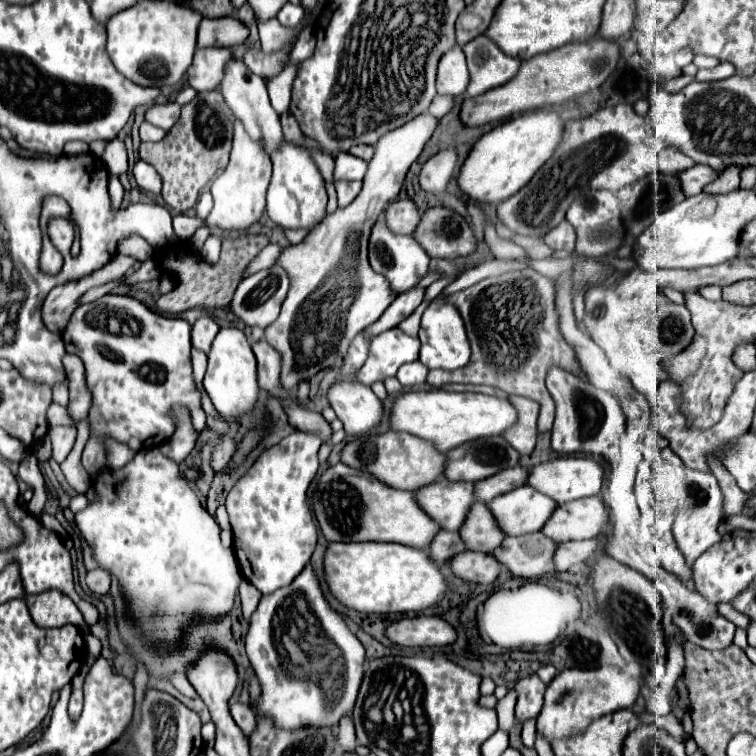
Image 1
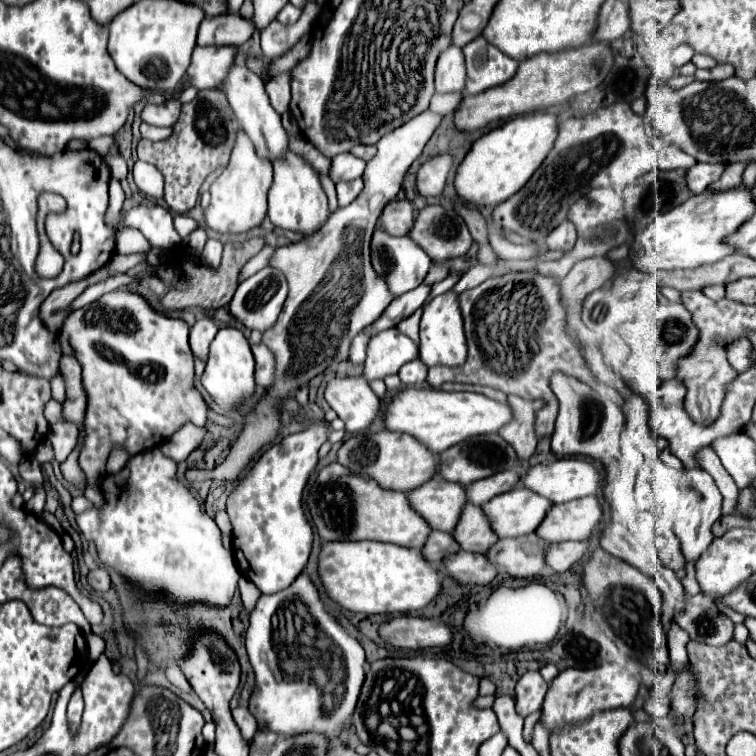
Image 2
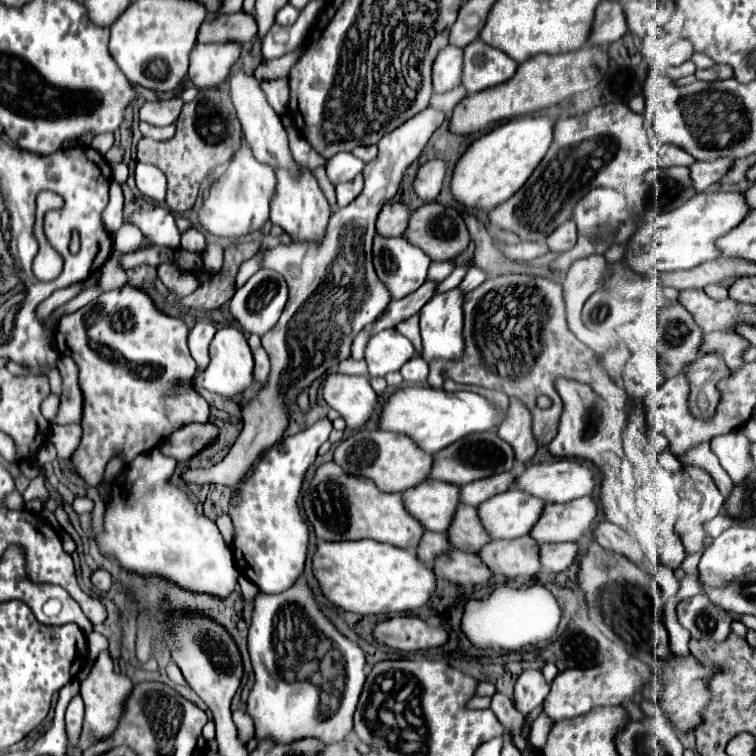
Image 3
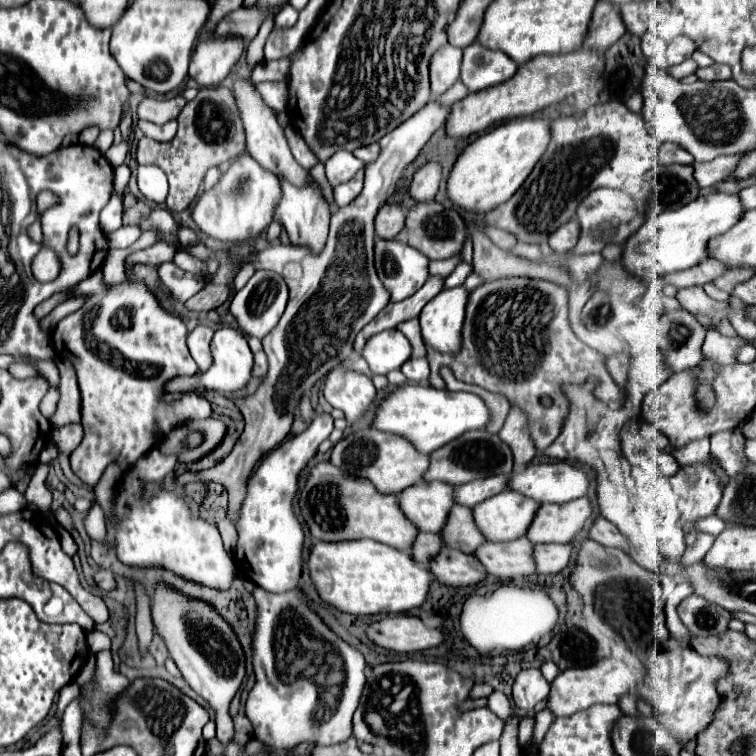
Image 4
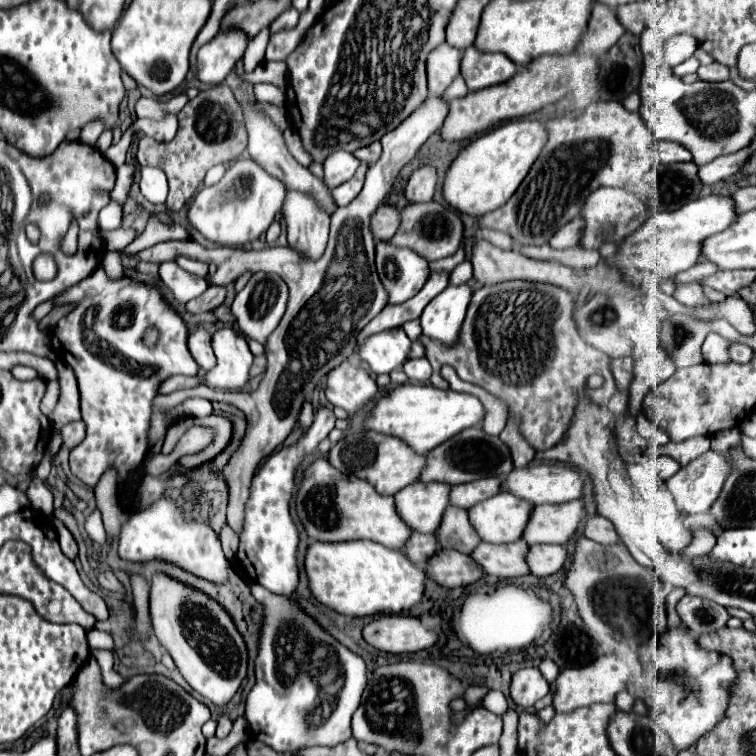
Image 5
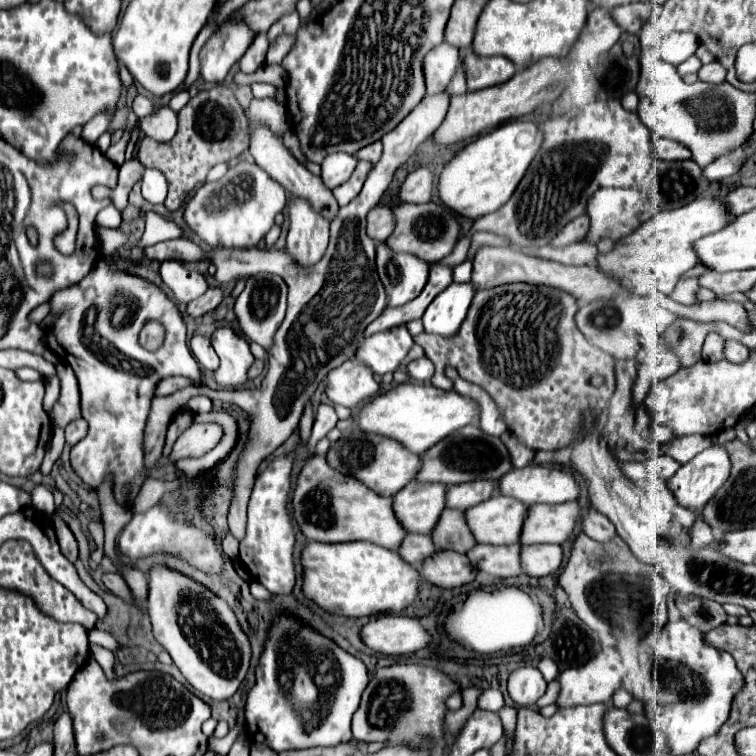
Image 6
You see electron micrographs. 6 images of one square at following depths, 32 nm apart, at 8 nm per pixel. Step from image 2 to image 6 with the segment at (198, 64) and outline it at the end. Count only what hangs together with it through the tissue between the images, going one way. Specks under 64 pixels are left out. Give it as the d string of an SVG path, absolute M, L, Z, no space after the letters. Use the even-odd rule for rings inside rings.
M240 20L222 24L200 50L200 78L204 82L222 82L230 68L244 56L252 40L252 32L248 32Z

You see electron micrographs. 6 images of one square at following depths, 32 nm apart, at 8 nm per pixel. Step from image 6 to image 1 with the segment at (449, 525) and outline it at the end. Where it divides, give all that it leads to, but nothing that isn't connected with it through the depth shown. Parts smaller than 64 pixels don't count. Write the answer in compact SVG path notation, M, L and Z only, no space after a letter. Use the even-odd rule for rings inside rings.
M484 502L472 506L472 512L468 514L464 528L460 528L460 534L464 536L464 542L470 550L488 554L494 552L506 538L506 534L498 526L498 520Z

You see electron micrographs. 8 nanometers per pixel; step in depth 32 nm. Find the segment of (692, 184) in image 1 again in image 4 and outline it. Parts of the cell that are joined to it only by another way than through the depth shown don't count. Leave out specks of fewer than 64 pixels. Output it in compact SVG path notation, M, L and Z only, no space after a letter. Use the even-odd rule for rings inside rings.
M718 156L712 162L694 162L694 178L698 182L698 188L708 188L716 182L726 180L726 176L736 168L740 156Z

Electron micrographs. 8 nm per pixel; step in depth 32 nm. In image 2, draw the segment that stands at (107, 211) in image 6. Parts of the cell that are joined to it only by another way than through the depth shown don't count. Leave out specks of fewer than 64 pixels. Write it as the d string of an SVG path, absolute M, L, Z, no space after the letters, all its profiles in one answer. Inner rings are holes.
M112 178L112 180L110 180L110 208L108 208L108 220L116 220L116 216L120 216L122 202L124 202L124 190L122 190L120 182L118 182L116 178Z

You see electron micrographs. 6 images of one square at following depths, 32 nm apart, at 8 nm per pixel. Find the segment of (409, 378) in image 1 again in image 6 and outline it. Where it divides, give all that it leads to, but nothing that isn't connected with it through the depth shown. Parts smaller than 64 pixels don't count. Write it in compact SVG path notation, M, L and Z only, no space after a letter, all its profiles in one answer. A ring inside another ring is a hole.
M424 356L424 358L412 360L412 362L408 364L408 374L410 374L410 378L416 380L416 382L428 382L428 380L432 378L432 374L434 374L434 366L432 366L432 362Z

